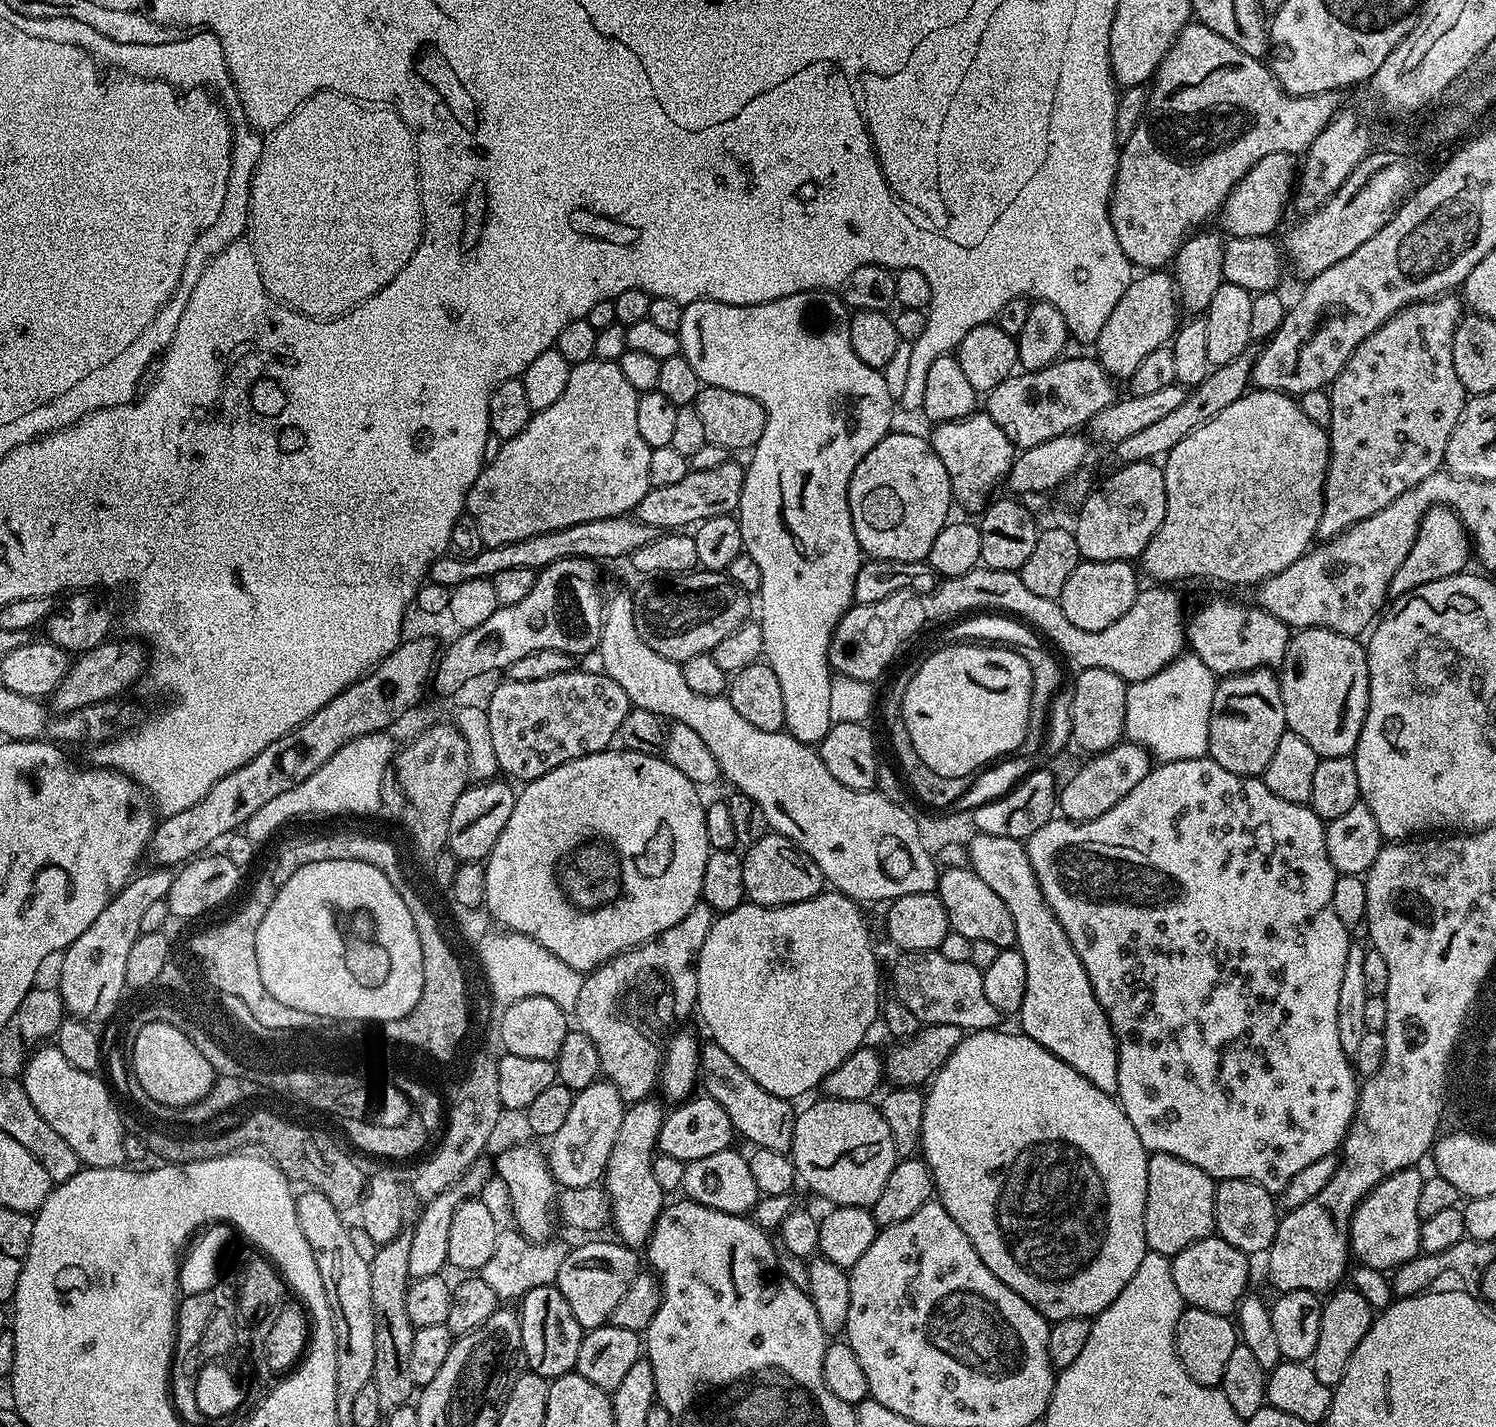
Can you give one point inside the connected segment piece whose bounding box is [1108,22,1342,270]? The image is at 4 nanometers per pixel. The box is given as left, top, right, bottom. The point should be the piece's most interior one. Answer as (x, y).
(1213, 111)

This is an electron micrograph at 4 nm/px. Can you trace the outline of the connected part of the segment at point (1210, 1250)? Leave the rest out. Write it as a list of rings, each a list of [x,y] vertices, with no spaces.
[[[1210,1235],[1171,1257],[1174,1286],[1178,1286],[1185,1305],[1228,1316],[1235,1313],[1249,1291],[1248,1260],[1246,1253],[1230,1246],[1230,1242],[1220,1239],[1219,1235]]]

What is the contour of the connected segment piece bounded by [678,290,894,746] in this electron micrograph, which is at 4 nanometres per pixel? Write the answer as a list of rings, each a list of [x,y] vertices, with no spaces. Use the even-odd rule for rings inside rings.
[[[828,290],[799,292],[798,294],[790,294],[786,298],[778,298],[774,302],[755,304],[754,306],[734,306],[713,300],[696,300],[692,304],[684,305],[682,326],[678,333],[680,351],[686,358],[686,362],[690,362],[690,366],[694,366],[694,374],[698,374],[700,381],[707,382],[709,385],[722,390],[734,390],[738,394],[746,394],[758,401],[766,410],[766,430],[759,442],[756,443],[756,447],[751,449],[752,461],[747,461],[746,464],[738,519],[742,530],[744,552],[750,558],[754,558],[754,562],[758,562],[758,570],[762,570],[762,586],[758,593],[758,599],[760,599],[758,623],[762,630],[763,659],[774,670],[774,674],[778,674],[778,686],[782,686],[784,728],[794,738],[798,738],[798,742],[813,746],[819,745],[826,733],[832,729],[830,686],[834,679],[834,672],[828,662],[828,647],[832,644],[833,630],[854,603],[852,599],[854,578],[862,563],[860,543],[854,534],[854,522],[848,505],[850,478],[854,474],[858,462],[862,462],[862,458],[866,458],[866,454],[870,454],[870,450],[874,450],[874,446],[878,446],[880,439],[888,435],[893,427],[893,389],[892,392],[888,389],[888,380],[884,377],[885,373],[881,369],[866,366],[866,362],[862,362],[862,358],[858,358],[858,354],[854,354],[854,350],[850,346],[849,319],[850,312],[849,309],[845,308],[843,299]]]

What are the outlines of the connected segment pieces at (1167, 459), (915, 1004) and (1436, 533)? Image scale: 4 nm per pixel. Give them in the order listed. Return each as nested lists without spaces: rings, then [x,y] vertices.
[[[1260,388],[1245,392],[1242,398],[1238,398],[1238,402],[1230,402],[1230,406],[1226,406],[1226,410],[1218,414],[1218,418],[1210,418],[1206,426],[1198,426],[1194,434],[1182,438],[1182,442],[1178,442],[1178,446],[1174,446],[1174,450],[1163,457],[1162,467],[1166,482],[1166,514],[1162,526],[1158,526],[1142,553],[1144,568],[1156,579],[1153,581],[1176,582],[1172,580],[1192,580],[1195,576],[1201,576],[1204,580],[1221,580],[1224,584],[1259,586],[1262,581],[1286,570],[1286,566],[1298,562],[1298,558],[1309,551],[1317,539],[1316,531],[1322,518],[1324,483],[1328,469],[1328,433],[1325,429],[1314,426],[1314,422],[1310,422],[1310,418],[1302,414],[1299,403],[1287,392]]]
[[[938,950],[930,952],[900,952],[892,968],[895,999],[901,1000],[920,1019],[921,1025],[949,1024],[965,1030],[981,1032],[996,1028],[1002,1014],[984,993],[984,973],[970,961],[950,962]]]
[[[1435,504],[1433,508],[1426,510],[1426,514],[1422,518],[1422,522],[1418,526],[1418,538],[1414,538],[1414,546],[1410,546],[1410,554],[1406,554],[1406,562],[1402,562],[1402,566],[1398,566],[1398,570],[1394,573],[1394,578],[1390,578],[1389,597],[1401,596],[1418,586],[1426,586],[1426,582],[1434,582],[1438,578],[1457,576],[1459,572],[1463,572],[1469,567],[1468,548],[1470,552],[1468,529],[1464,527],[1459,516],[1452,509],[1444,507],[1443,504]]]

